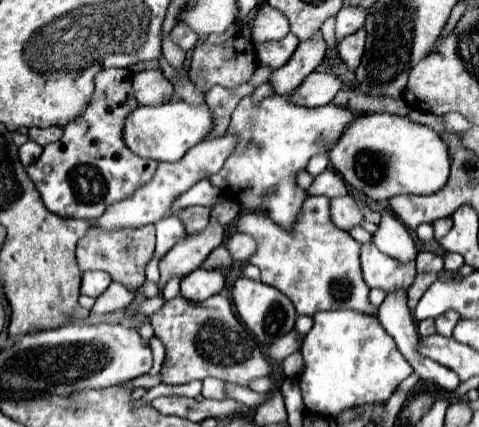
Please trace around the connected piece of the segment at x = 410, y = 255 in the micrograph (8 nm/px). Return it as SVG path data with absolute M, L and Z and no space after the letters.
M390 213L382 215L382 221L378 225L378 231L372 235L374 245L384 251L386 255L392 255L394 259L414 259L416 257L416 243L410 231Z

